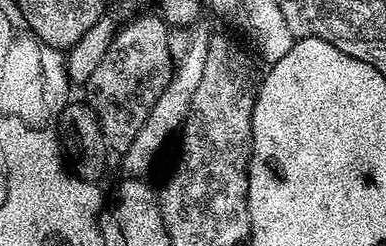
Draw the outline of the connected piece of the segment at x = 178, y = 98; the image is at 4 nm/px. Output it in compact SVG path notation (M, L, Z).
M195 34L191 38L191 43L187 46L187 51L183 55L178 55L177 65L174 67L169 84L161 96L157 96L157 104L149 108L149 116L145 124L133 136L133 144L129 144L127 150L122 151L123 166L126 173L133 178L143 178L155 166L155 161L159 158L159 153L163 150L163 145L167 142L167 137L174 135L183 124L183 118L187 115L187 108L193 98L193 92L197 90L197 84L201 84L201 72L205 70L205 52L207 51L208 35Z

